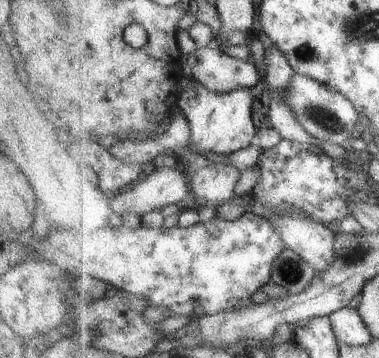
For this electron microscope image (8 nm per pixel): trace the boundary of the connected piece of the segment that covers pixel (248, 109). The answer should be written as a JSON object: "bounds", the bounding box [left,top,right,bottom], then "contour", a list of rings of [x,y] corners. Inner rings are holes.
{"bounds":[181,82,258,154],"contour":[[[197,82],[196,90],[181,94],[181,108],[190,129],[189,150],[191,154],[233,154],[256,143],[258,129],[253,124],[255,96],[247,88],[217,94]],[[187,108],[187,111],[185,111]]]}

